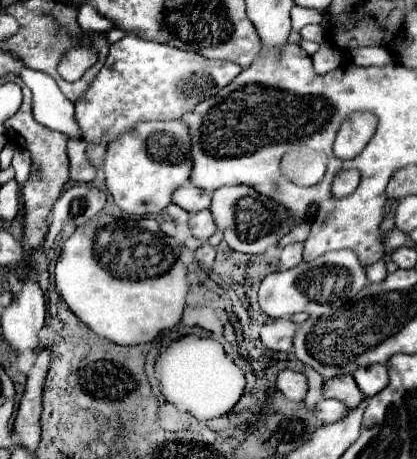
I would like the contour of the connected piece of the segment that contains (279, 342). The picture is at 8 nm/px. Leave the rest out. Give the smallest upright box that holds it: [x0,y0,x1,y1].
[260,317,298,351]

